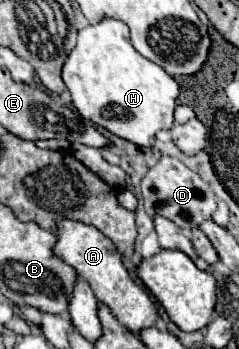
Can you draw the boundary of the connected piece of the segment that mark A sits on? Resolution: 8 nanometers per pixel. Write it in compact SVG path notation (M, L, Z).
M72 219L58 221L56 223L56 243L54 243L52 251L56 257L66 261L70 267L76 269L76 273L80 277L84 277L88 281L96 299L100 303L108 305L112 315L132 333L138 333L140 329L156 323L158 311L156 311L152 297L148 295L144 285L124 269L122 255L116 251L114 243L108 237L104 237L104 235L100 235L100 231L96 231L96 227L88 227L86 223L72 221Z

